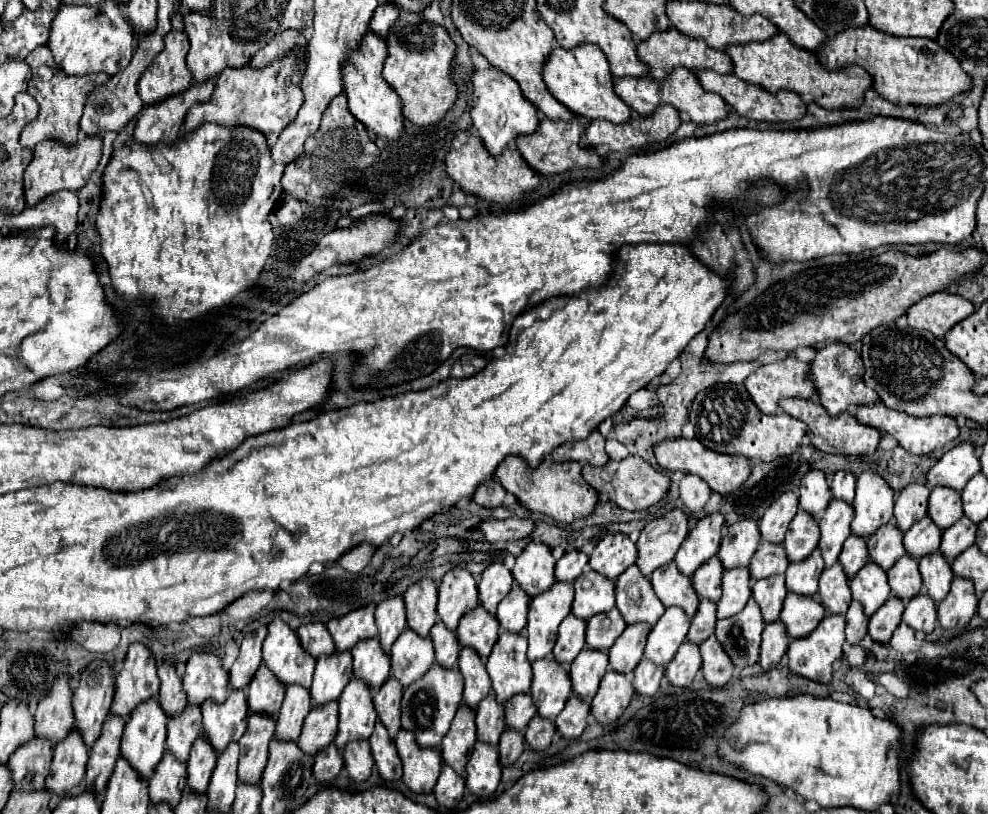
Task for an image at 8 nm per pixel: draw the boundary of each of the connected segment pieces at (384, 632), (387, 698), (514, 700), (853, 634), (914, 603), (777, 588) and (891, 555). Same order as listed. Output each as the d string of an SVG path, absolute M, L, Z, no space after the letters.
M402 596L386 598L376 606L376 624L380 630L380 644L386 652L390 652L390 646L394 640L406 630L406 606Z
M388 678L386 684L374 694L374 708L378 718L394 738L400 730L400 700L402 700L402 684L396 678Z
M526 692L522 696L512 696L506 704L506 726L526 732L526 726L530 718L536 714L536 706L532 702L532 696Z
M852 600L848 612L846 612L846 640L850 644L858 644L868 632L868 616L864 614L864 608L860 602Z
M924 592L916 594L914 598L908 600L902 620L908 626L912 626L916 632L930 634L934 630L934 624L936 624L936 604L934 604L934 600L930 600L930 596L926 596Z
M784 576L762 578L752 584L752 598L758 602L764 622L774 622L780 618L780 608L786 598Z
M888 522L882 528L878 528L868 538L870 560L876 562L882 570L888 570L904 554L902 538L904 538L904 532L894 522Z

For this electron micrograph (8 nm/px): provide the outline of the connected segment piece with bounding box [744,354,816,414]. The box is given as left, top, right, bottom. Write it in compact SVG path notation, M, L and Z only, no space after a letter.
M790 354L772 364L758 366L744 380L744 386L762 414L776 414L778 400L782 398L808 400L816 396L814 386L810 386L810 382L806 380L808 370L808 362L802 362L794 354Z

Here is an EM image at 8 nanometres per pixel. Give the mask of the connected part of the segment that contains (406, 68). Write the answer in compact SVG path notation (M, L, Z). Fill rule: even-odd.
M400 12L398 20L386 34L388 58L384 60L382 76L402 100L402 116L416 126L436 124L454 104L456 86L450 80L450 62L454 58L454 42L448 32L432 22L422 20L422 14Z

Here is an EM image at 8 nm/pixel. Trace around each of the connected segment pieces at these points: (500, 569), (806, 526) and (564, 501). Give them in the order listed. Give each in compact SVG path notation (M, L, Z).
M494 562L490 564L484 572L482 572L482 580L478 584L478 592L480 592L480 604L488 610L488 612L496 612L498 602L510 592L512 588L512 572L502 564L502 562Z
M800 508L798 514L794 516L794 520L790 522L790 528L784 538L784 548L786 548L788 560L794 562L794 560L802 560L802 558L810 556L810 552L814 548L818 548L818 540L820 540L818 520Z
M506 456L502 464L498 464L494 478L502 484L502 488L518 498L518 502L528 508L530 512L540 512L556 522L574 522L586 518L596 502L598 494L590 488L590 484L582 478L582 466L578 462L554 462L550 458L542 460L540 466L530 468L520 456Z

